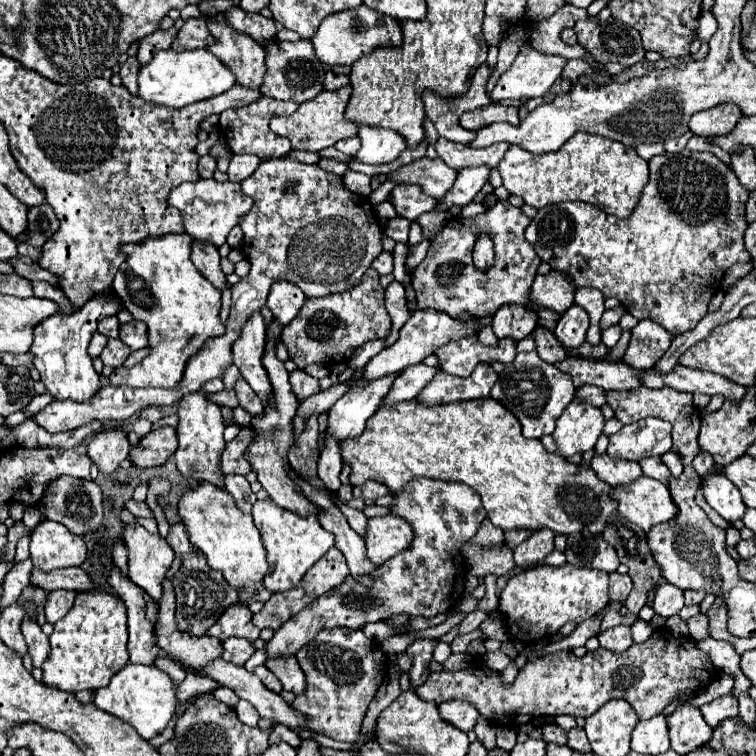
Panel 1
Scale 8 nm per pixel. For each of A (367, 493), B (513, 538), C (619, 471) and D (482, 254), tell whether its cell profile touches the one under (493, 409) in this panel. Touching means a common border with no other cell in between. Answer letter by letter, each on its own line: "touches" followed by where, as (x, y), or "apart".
A: touches (375, 481)
B: touches (519, 528)
C: touches (599, 477)
D: apart

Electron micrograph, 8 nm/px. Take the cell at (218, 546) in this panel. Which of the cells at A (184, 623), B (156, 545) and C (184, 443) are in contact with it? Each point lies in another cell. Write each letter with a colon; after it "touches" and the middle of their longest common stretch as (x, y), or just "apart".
A: touches (222, 576)
B: apart
C: touches (210, 483)

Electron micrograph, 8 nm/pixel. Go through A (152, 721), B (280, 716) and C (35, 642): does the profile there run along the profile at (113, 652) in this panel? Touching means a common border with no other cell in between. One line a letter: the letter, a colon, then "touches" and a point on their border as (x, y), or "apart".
A: touches (111, 678)
B: apart
C: touches (48, 653)

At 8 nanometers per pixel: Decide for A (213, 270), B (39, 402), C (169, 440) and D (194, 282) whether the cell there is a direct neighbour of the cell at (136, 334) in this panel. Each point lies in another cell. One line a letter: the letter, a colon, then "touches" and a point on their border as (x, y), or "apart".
A: apart
B: apart
C: apart
D: touches (139, 321)

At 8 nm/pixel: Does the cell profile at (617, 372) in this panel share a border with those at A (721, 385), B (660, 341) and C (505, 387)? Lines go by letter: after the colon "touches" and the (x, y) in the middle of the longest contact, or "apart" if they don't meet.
A: touches (641, 378)
B: touches (631, 366)
C: touches (567, 375)

